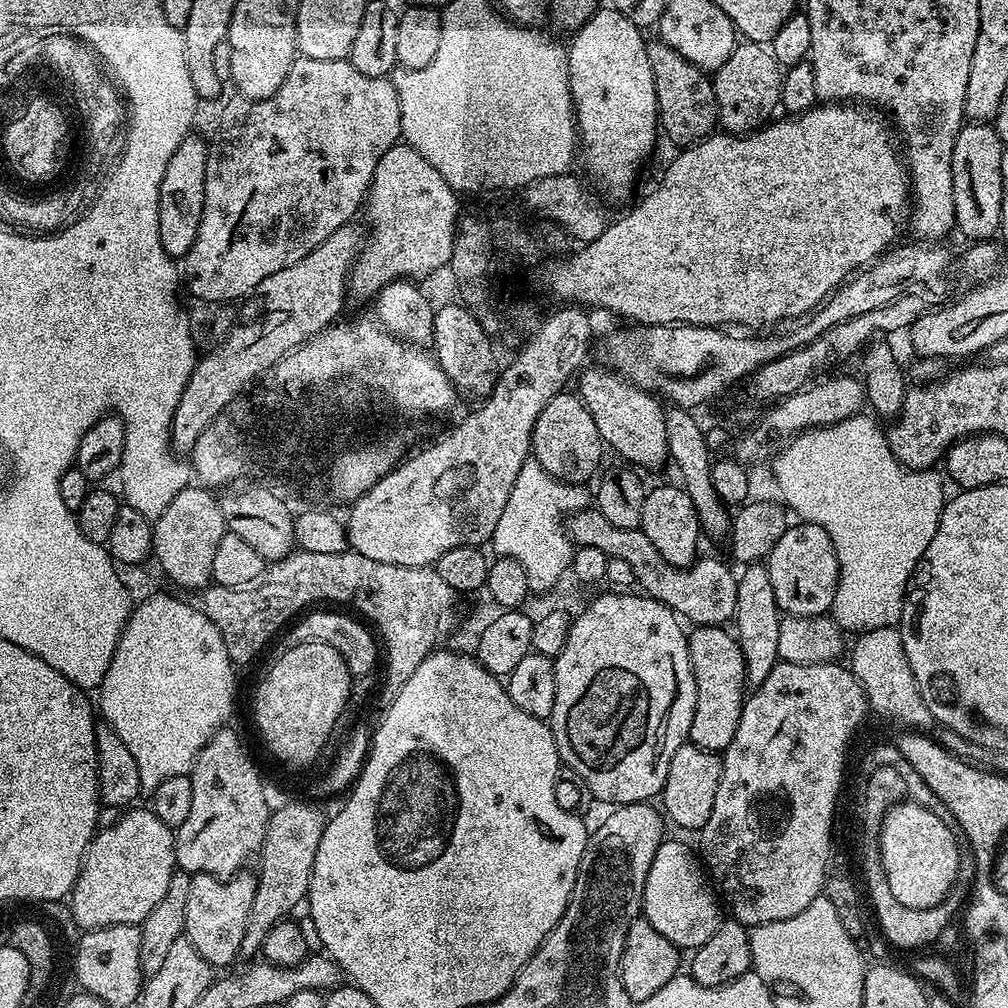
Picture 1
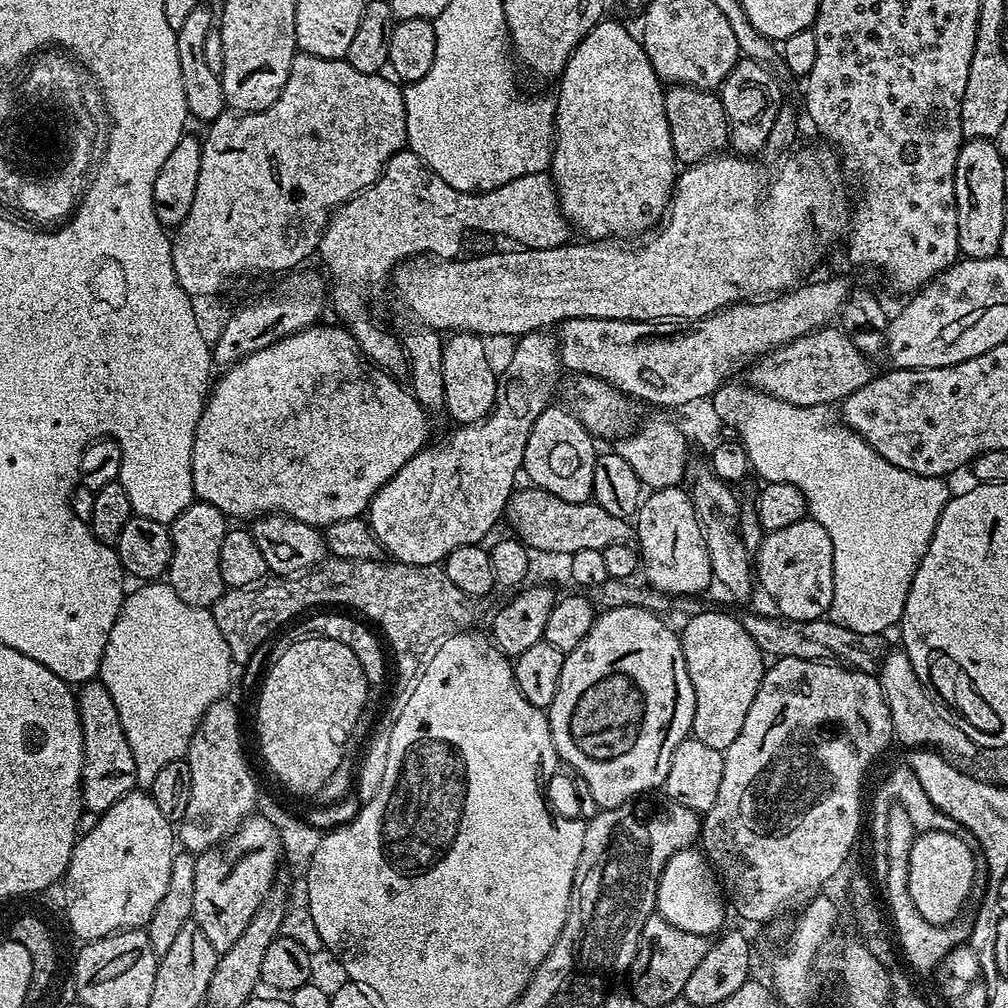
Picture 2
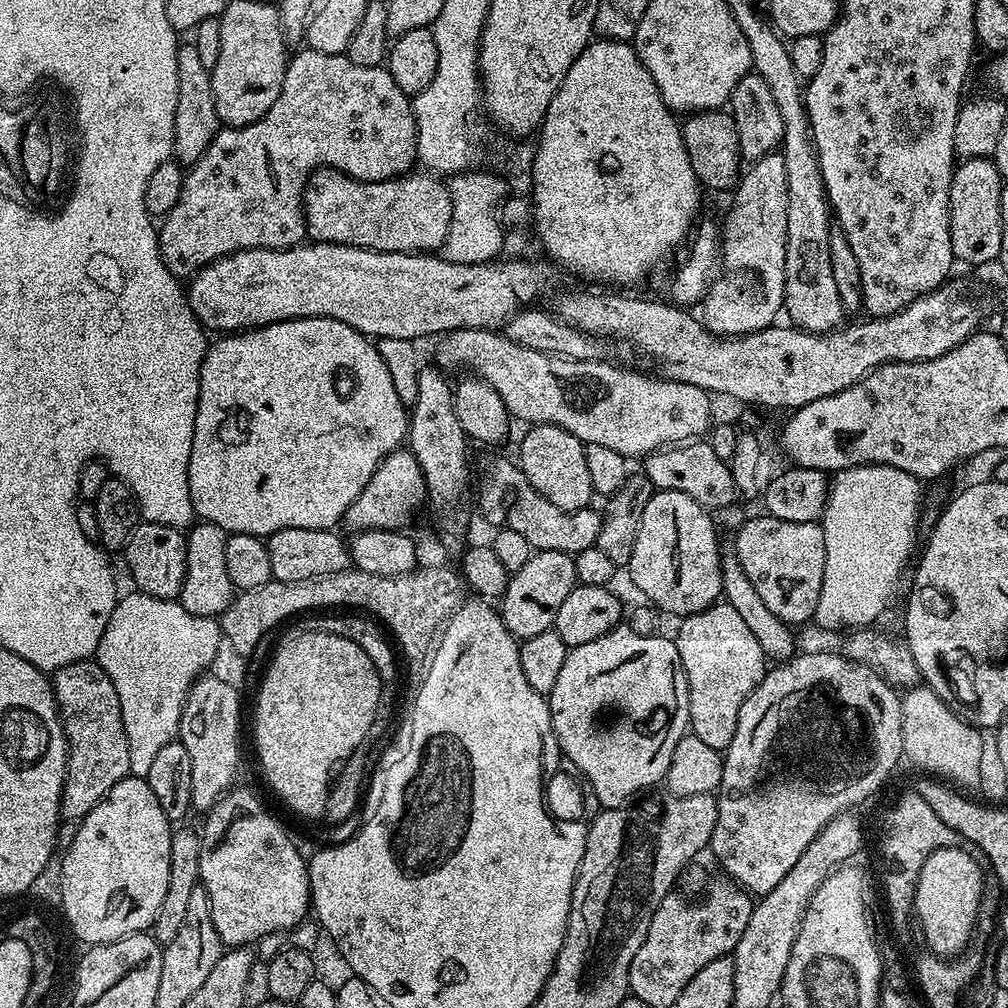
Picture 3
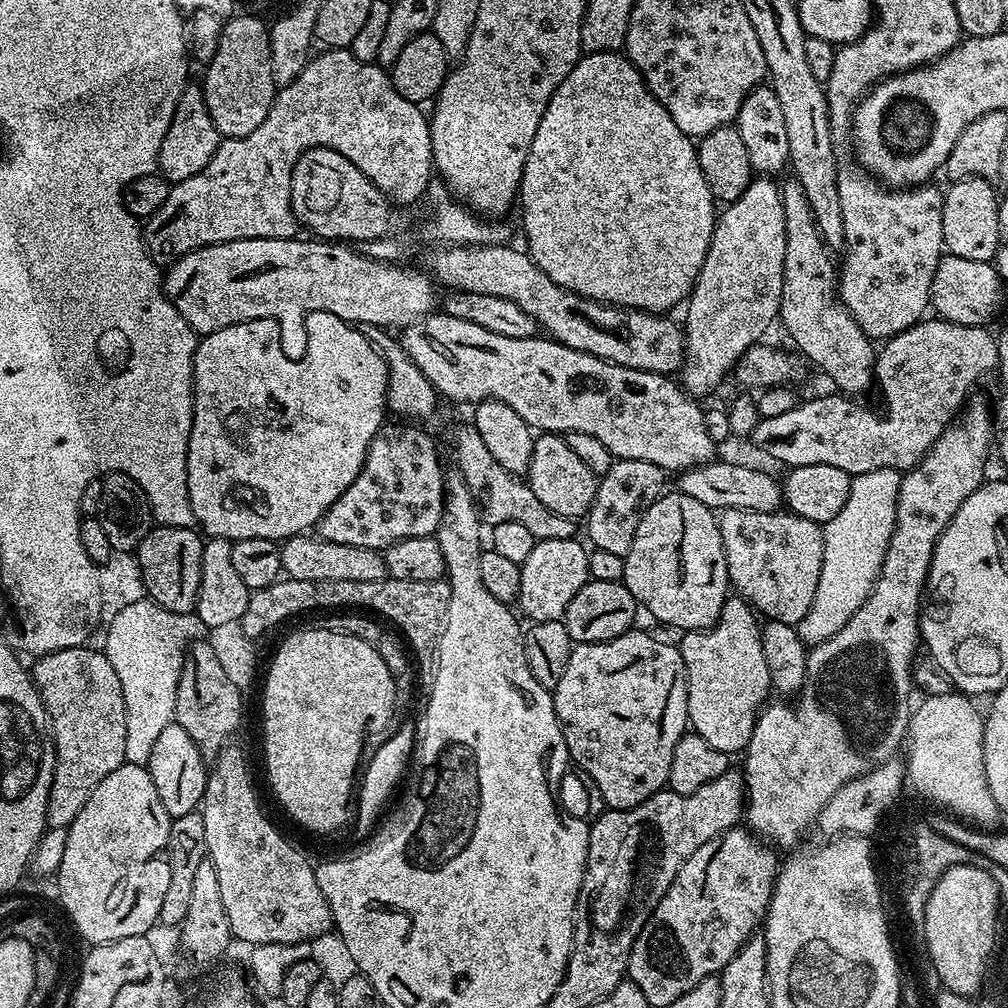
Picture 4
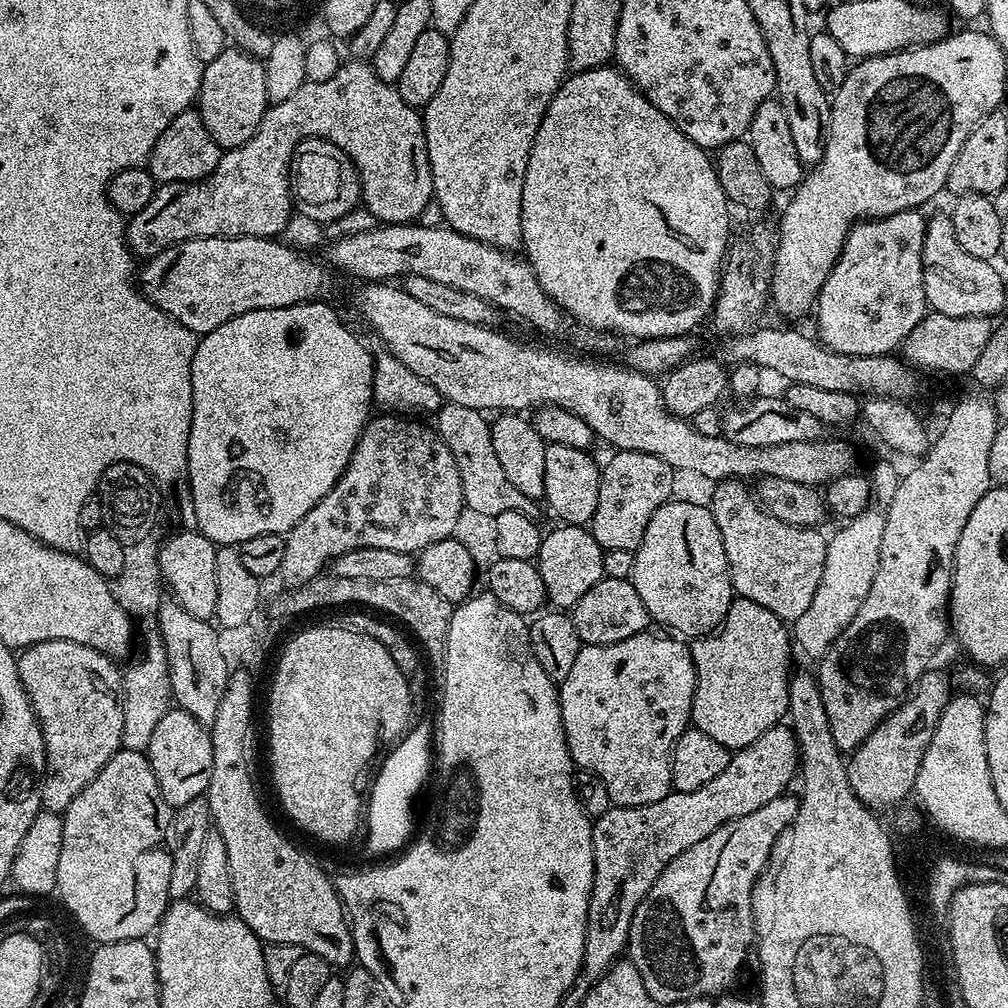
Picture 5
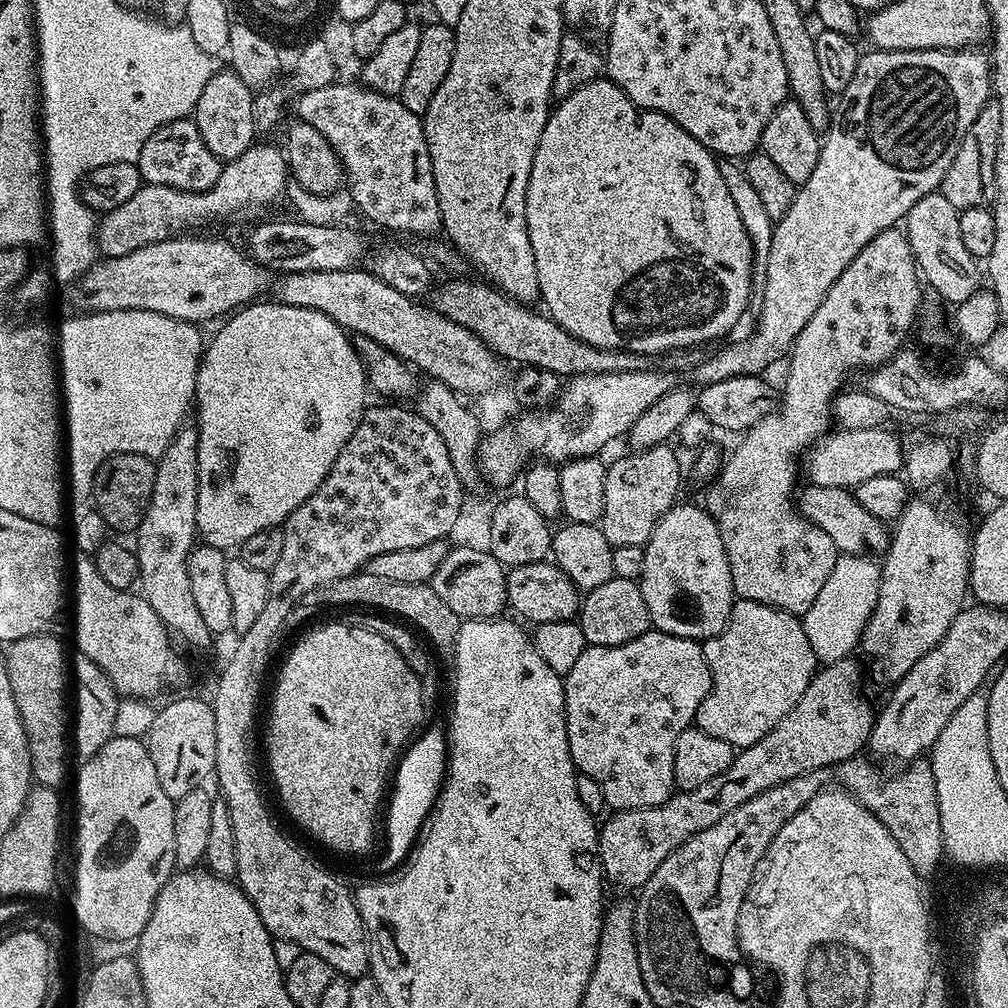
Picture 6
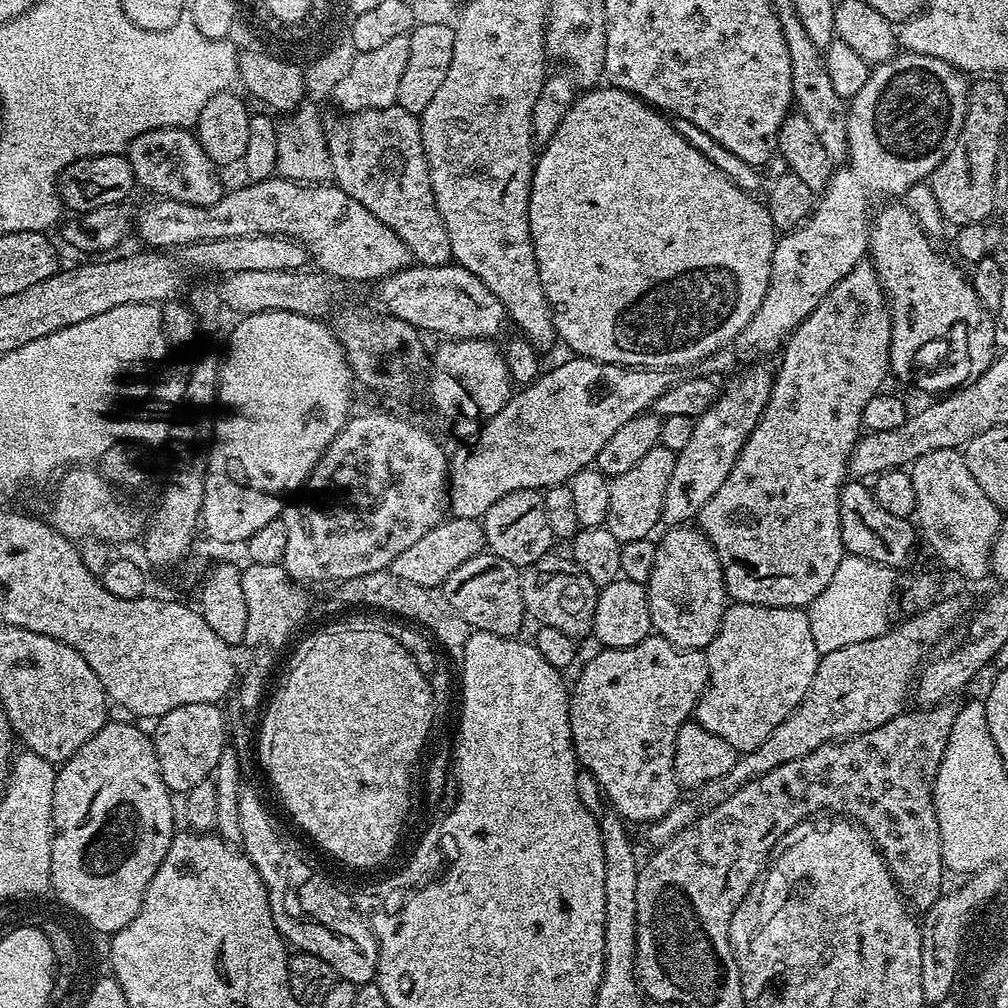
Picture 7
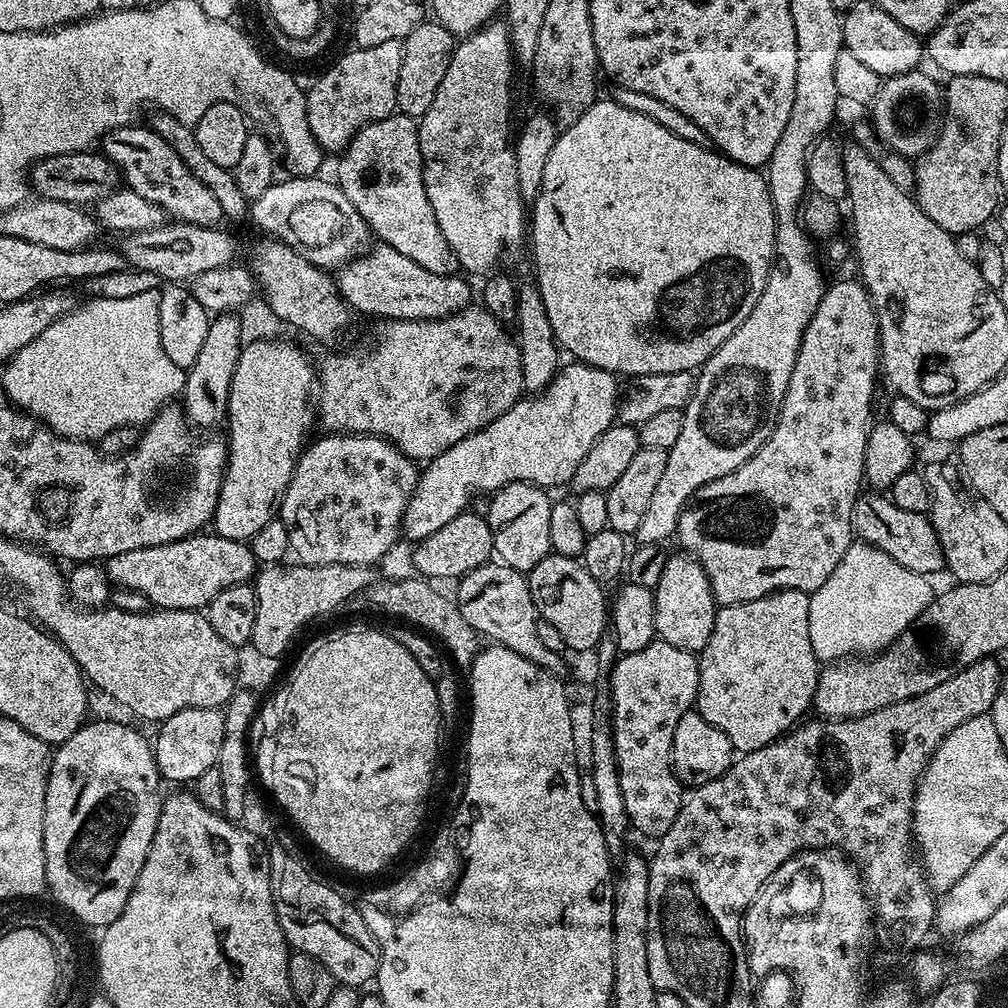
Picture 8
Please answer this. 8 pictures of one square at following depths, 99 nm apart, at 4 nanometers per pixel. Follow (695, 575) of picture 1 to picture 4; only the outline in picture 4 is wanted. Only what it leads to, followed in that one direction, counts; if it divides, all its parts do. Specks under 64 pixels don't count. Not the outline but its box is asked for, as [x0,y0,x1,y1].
[455,422,577,540]

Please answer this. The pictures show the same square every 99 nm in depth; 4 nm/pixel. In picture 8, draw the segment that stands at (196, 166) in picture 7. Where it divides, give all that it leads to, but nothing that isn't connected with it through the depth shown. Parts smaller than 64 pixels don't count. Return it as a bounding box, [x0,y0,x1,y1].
[103,127,225,228]

